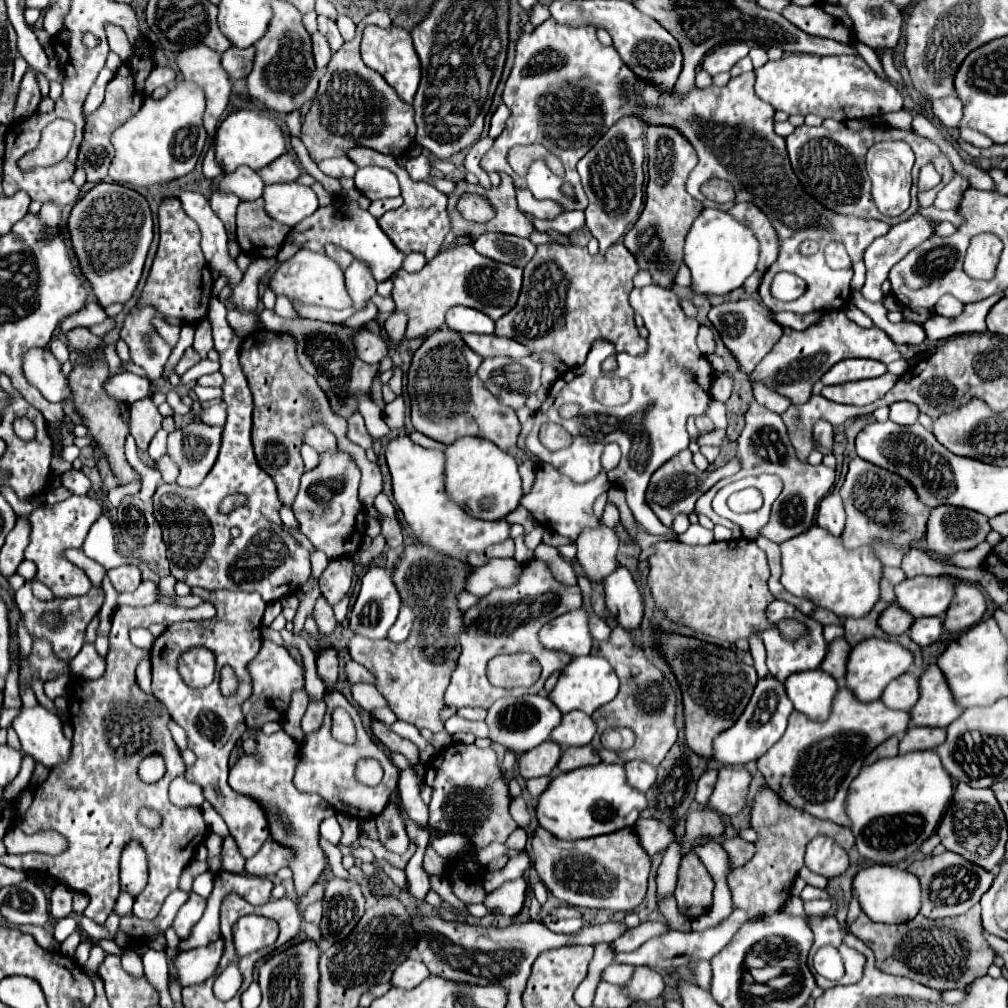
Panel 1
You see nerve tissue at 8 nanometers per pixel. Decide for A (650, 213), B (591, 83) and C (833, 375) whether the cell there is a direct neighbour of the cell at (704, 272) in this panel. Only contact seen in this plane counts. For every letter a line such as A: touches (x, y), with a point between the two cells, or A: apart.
A: touches (686, 235)
B: touches (712, 207)
C: apart

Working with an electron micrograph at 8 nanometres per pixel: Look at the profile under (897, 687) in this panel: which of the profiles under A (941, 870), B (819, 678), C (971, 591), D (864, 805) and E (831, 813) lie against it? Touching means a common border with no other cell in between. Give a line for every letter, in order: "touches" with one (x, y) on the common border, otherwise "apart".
A: apart
B: apart
C: apart
D: apart
E: touches (892, 708)

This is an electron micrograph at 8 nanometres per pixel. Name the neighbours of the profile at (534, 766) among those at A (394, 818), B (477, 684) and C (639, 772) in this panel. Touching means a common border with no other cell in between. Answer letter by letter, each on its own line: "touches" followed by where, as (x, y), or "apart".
A: apart
B: apart
C: apart

